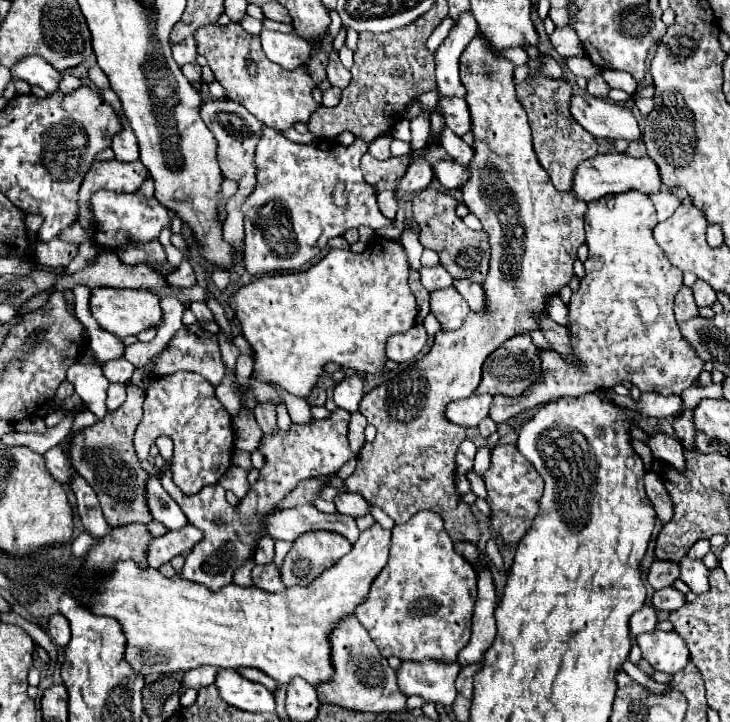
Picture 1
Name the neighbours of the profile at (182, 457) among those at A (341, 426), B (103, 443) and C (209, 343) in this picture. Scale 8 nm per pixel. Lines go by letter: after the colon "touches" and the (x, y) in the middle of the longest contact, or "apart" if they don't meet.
A: touches (186, 493)
B: touches (137, 426)
C: touches (190, 372)

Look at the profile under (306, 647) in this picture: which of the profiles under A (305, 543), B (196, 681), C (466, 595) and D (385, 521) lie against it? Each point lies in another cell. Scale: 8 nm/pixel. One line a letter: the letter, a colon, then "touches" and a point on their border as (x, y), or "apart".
A: touches (323, 572)
B: touches (204, 665)
C: touches (377, 574)
D: touches (383, 527)

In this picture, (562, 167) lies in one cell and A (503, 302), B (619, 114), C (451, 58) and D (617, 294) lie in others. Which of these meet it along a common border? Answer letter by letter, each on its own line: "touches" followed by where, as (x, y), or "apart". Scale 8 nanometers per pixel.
A: touches (532, 143)
B: touches (577, 121)
C: apart
D: apart

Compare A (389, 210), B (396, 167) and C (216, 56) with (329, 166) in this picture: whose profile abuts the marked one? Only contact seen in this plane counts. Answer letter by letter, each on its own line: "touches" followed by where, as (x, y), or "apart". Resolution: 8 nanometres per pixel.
A: touches (379, 208)
B: touches (362, 173)
C: touches (274, 128)

